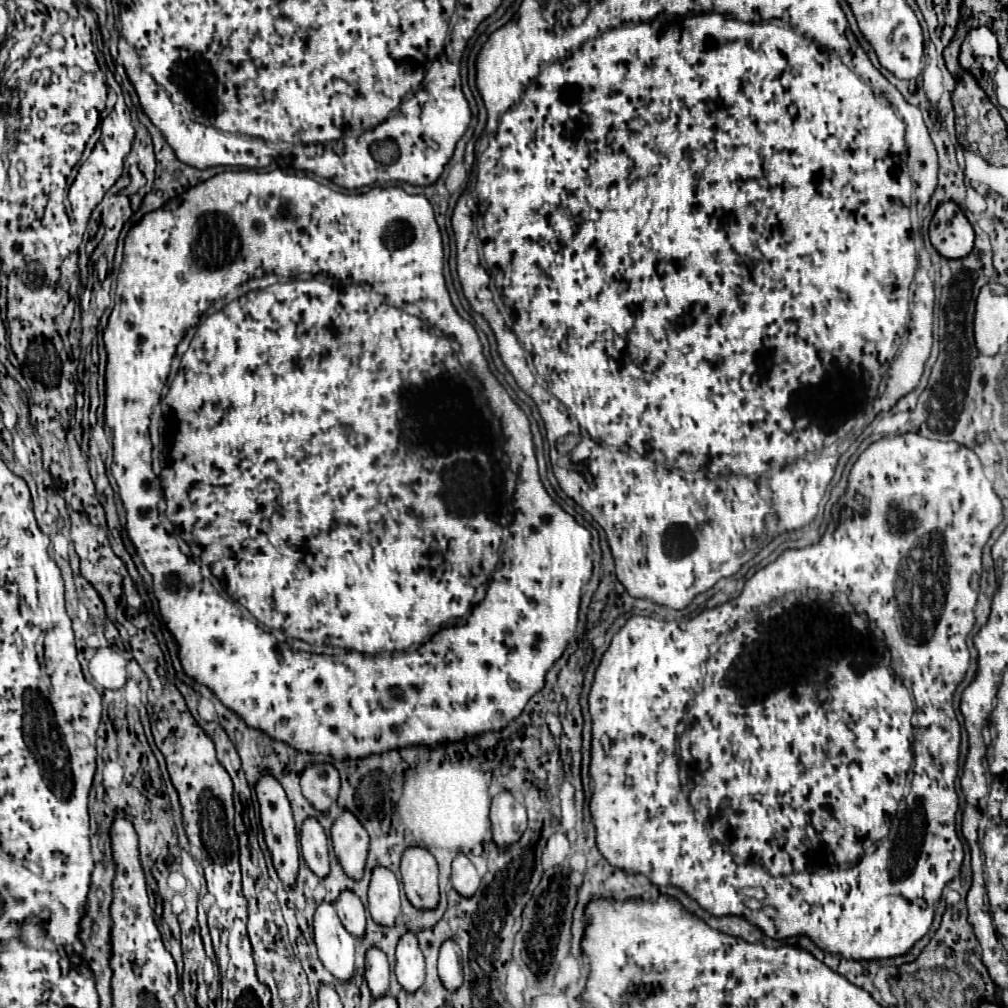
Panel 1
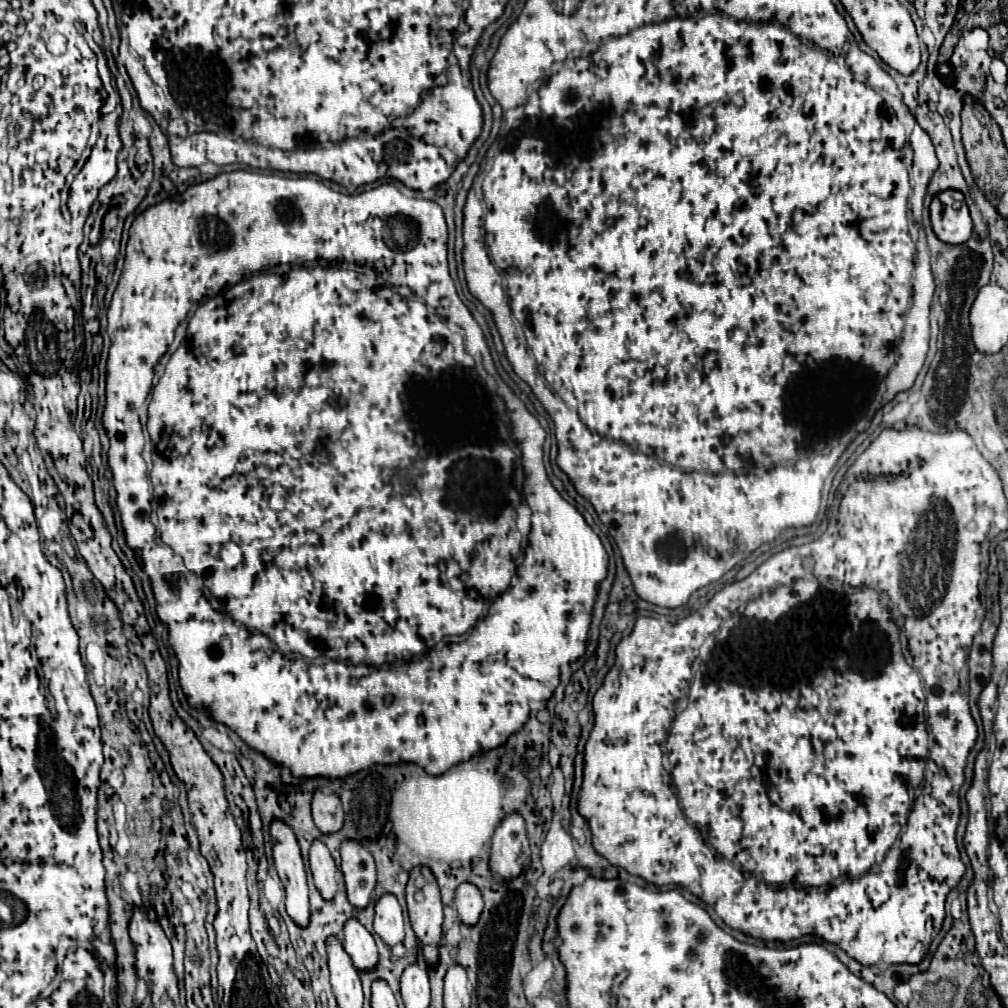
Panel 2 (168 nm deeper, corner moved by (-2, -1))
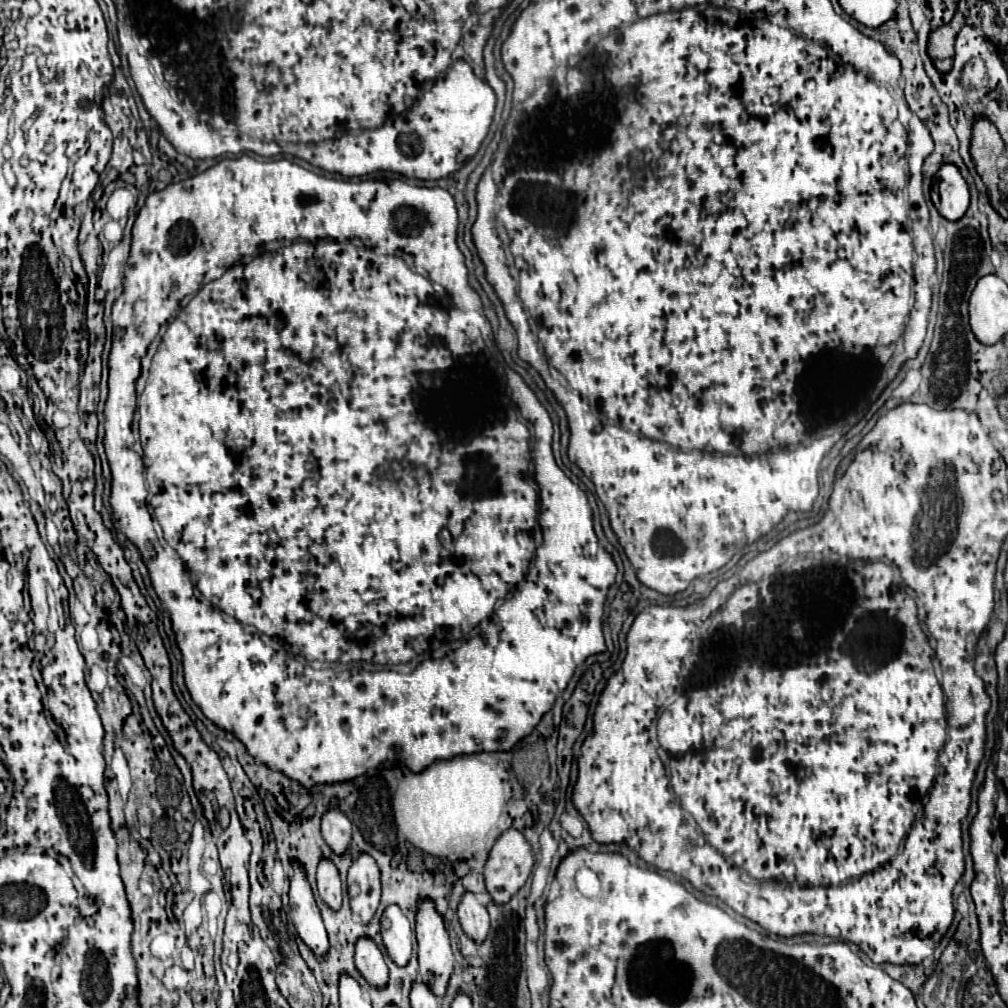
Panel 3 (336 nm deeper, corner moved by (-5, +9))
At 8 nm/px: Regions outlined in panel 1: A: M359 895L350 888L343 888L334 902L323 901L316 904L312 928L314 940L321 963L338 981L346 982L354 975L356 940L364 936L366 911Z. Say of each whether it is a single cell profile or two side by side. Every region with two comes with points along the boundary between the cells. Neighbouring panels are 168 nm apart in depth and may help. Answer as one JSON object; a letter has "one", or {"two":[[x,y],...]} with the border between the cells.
{"A":{"two":[[334,902],[333,905],[340,922],[356,939]]}}

